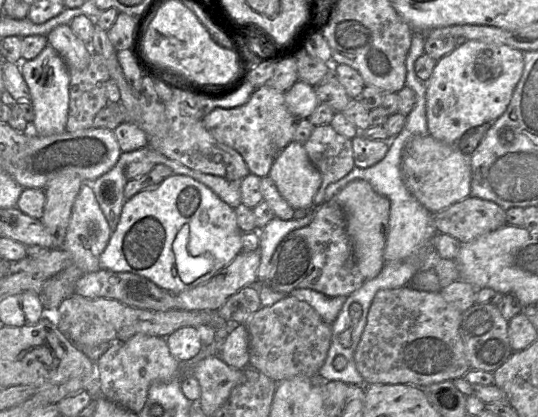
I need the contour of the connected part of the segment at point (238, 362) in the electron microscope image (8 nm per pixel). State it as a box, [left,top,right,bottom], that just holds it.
[219,324,249,370]

